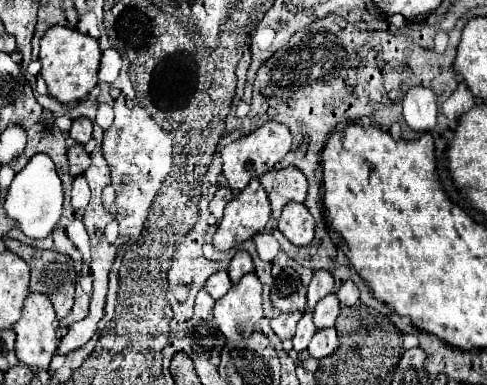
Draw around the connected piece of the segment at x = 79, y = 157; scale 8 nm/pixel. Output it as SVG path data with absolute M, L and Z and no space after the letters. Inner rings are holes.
M76 142L68 148L68 162L70 162L70 174L72 176L84 174L86 168L90 166L90 154L84 150L82 144Z

